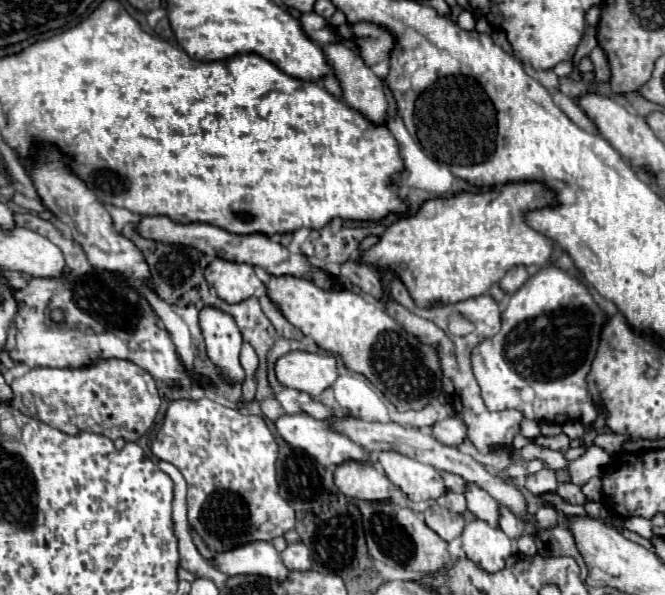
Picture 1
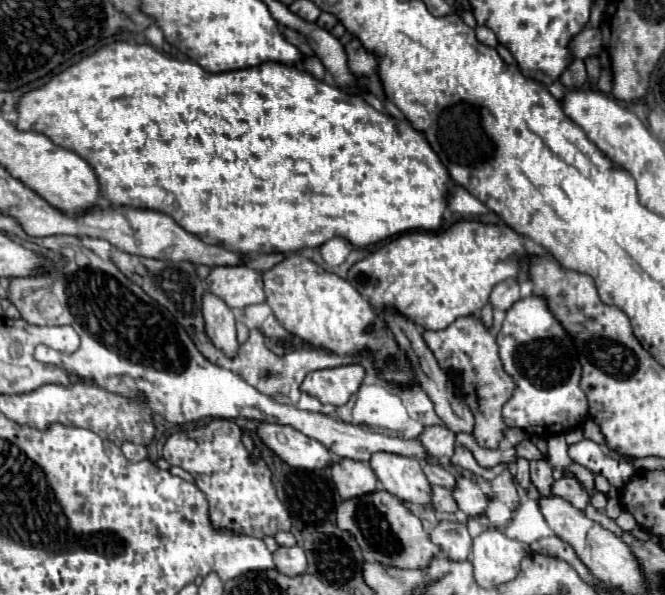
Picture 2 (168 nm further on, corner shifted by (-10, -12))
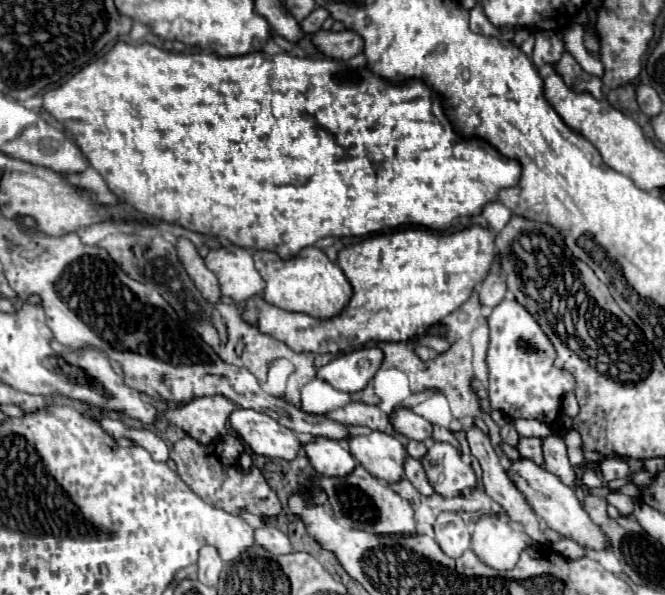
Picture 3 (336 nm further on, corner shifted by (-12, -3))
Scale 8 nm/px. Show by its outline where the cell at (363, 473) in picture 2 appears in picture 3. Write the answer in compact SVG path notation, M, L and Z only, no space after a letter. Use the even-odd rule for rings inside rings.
M316 439L310 443L304 443L304 453L312 467L328 477L344 477L348 475L354 467L356 461L346 449L344 443L336 439Z

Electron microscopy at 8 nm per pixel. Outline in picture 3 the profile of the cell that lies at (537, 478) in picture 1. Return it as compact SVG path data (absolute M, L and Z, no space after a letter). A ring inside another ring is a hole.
M520 437L516 451L520 453L520 457L526 457L526 459L538 463L538 465L544 463L544 459L542 459L542 439L538 439L538 437L530 437L530 439Z

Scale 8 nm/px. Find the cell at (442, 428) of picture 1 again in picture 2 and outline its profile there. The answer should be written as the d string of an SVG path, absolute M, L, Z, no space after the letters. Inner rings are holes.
M430 426L424 428L424 432L418 436L418 440L422 442L422 446L426 448L426 452L434 458L440 456L452 456L458 442L456 442L456 434L450 432L446 426Z

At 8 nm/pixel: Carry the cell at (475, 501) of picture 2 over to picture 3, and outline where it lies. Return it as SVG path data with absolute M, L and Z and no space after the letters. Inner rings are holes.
M436 441L428 449L428 455L424 455L422 465L432 489L444 497L454 497L462 493L464 487L476 485L476 475L470 463L466 463L460 451L448 443Z

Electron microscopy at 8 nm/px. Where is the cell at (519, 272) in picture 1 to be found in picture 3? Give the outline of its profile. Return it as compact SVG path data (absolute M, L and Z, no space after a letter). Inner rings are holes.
M488 275L478 291L480 305L496 307L506 297L506 281L502 275Z

